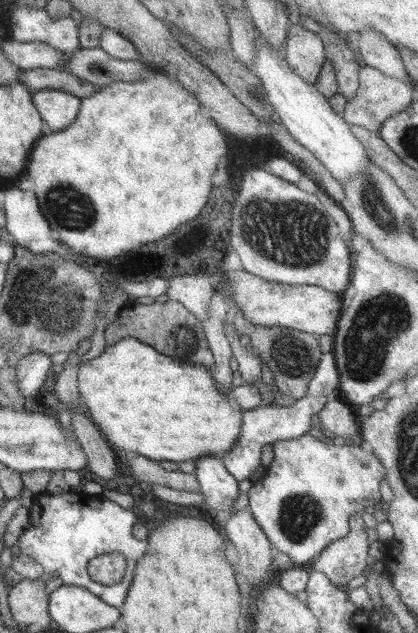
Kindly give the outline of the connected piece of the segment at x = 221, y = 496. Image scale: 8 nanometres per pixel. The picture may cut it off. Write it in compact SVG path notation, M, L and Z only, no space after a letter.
M200 456L196 465L193 476L199 483L203 502L210 506L217 518L230 518L234 502L241 494L240 482L227 472L221 457Z

